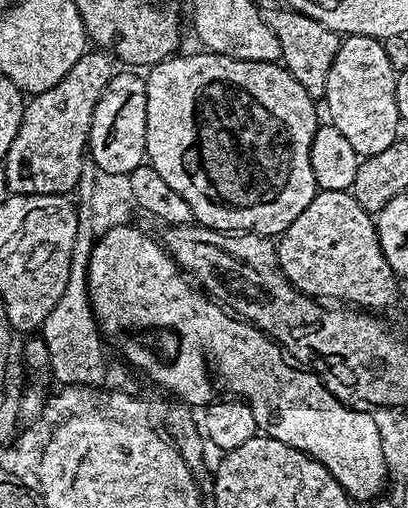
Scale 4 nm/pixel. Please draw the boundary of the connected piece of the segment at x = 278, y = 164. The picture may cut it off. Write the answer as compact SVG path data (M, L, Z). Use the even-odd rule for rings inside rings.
M200 50L194 56L170 55L158 60L148 69L149 76L144 77L147 94L147 134L145 135L145 154L148 163L159 170L159 178L175 190L175 194L183 194L187 206L191 206L193 219L205 228L214 228L220 232L257 232L270 238L280 237L281 233L311 206L319 191L315 182L315 174L311 170L311 142L319 127L317 108L314 97L299 86L299 82L280 63L267 60L237 60L234 56L222 56L208 50Z

